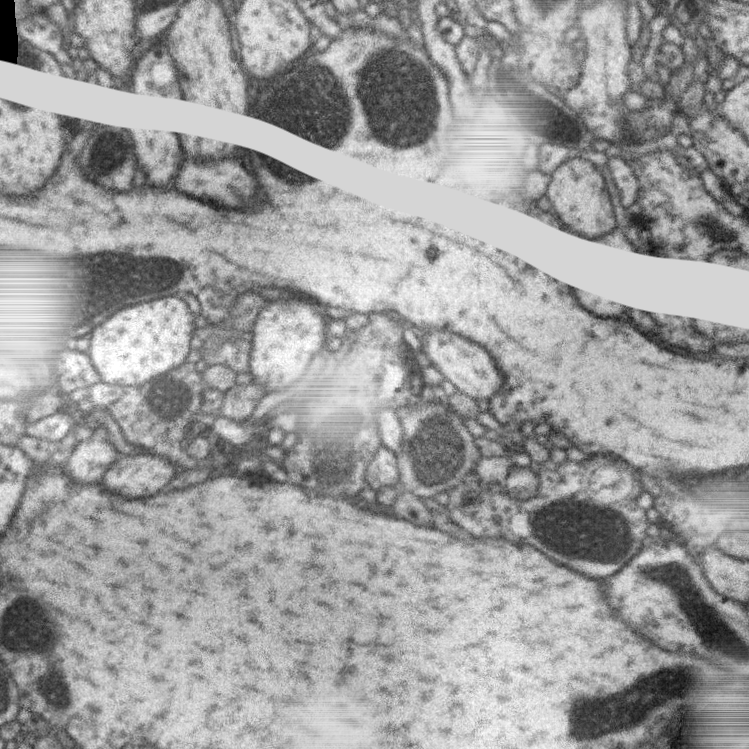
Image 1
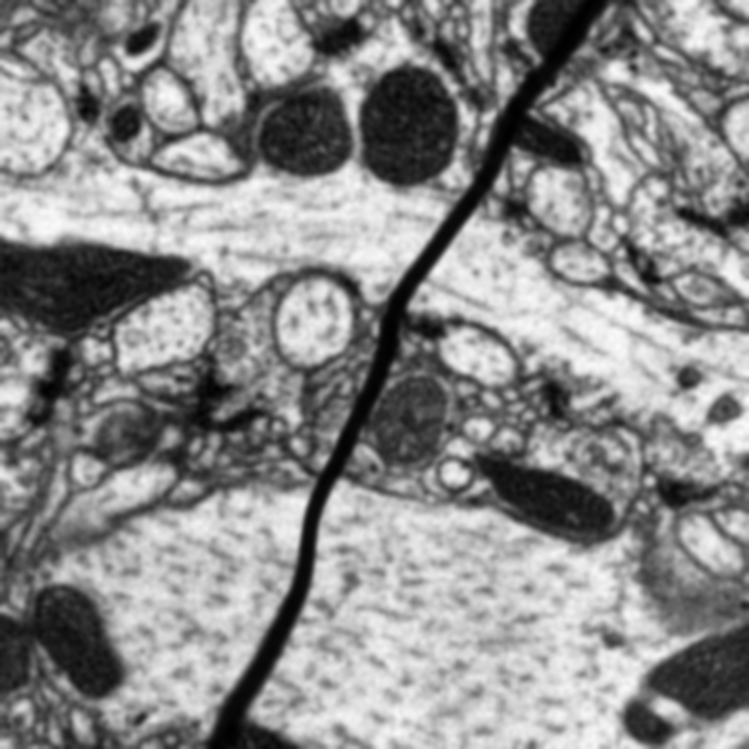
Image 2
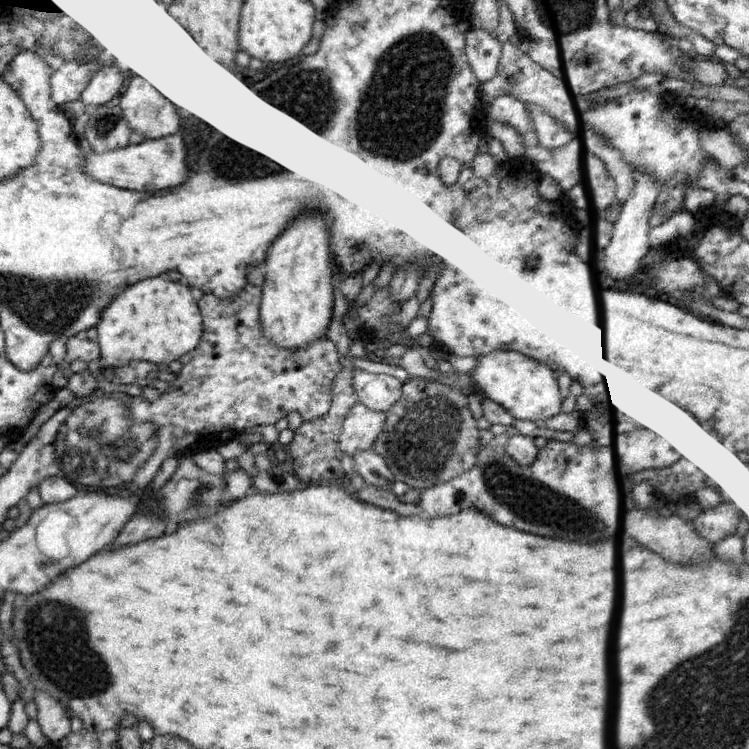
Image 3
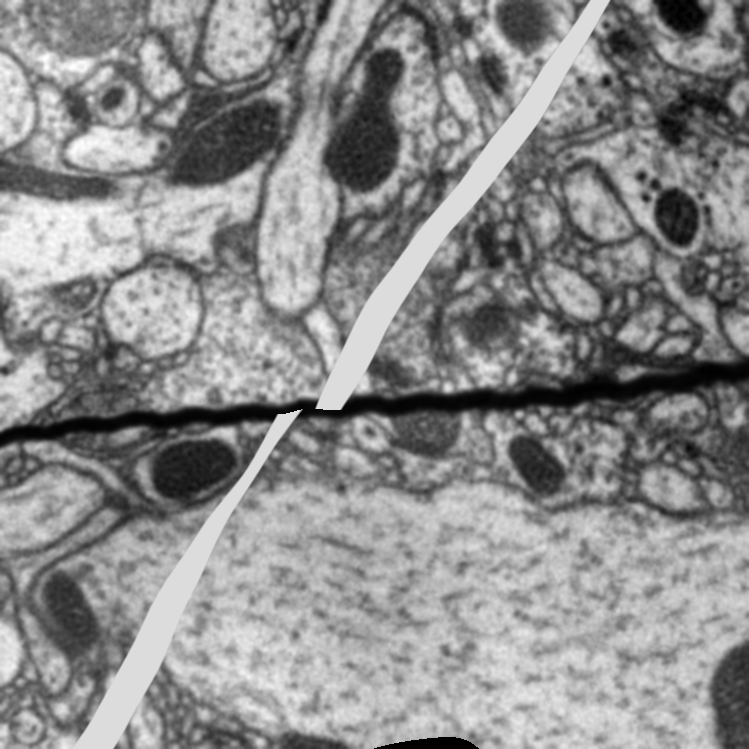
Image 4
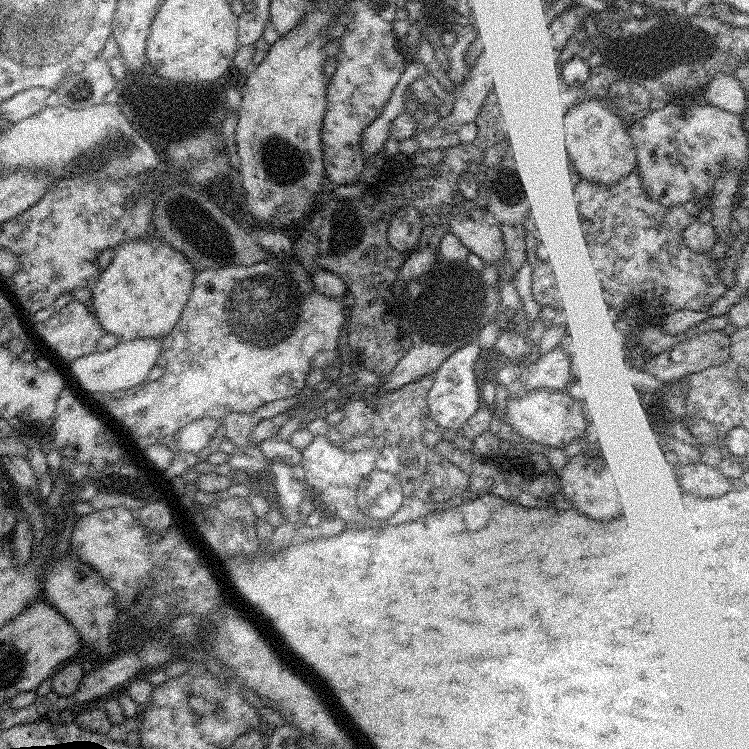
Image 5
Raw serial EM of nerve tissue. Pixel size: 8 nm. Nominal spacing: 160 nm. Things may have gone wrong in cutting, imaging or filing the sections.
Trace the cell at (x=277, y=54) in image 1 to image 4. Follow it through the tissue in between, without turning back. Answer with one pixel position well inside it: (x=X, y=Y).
(x=240, y=35)

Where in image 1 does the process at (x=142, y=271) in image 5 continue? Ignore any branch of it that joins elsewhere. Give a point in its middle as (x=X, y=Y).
(x=143, y=342)

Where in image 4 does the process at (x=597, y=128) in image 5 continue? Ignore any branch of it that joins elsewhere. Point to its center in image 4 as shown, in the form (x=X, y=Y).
(x=592, y=206)

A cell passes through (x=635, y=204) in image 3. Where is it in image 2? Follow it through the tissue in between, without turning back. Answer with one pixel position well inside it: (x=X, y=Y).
(x=585, y=112)

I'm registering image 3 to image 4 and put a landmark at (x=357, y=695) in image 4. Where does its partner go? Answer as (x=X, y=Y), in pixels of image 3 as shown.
(x=333, y=727)

